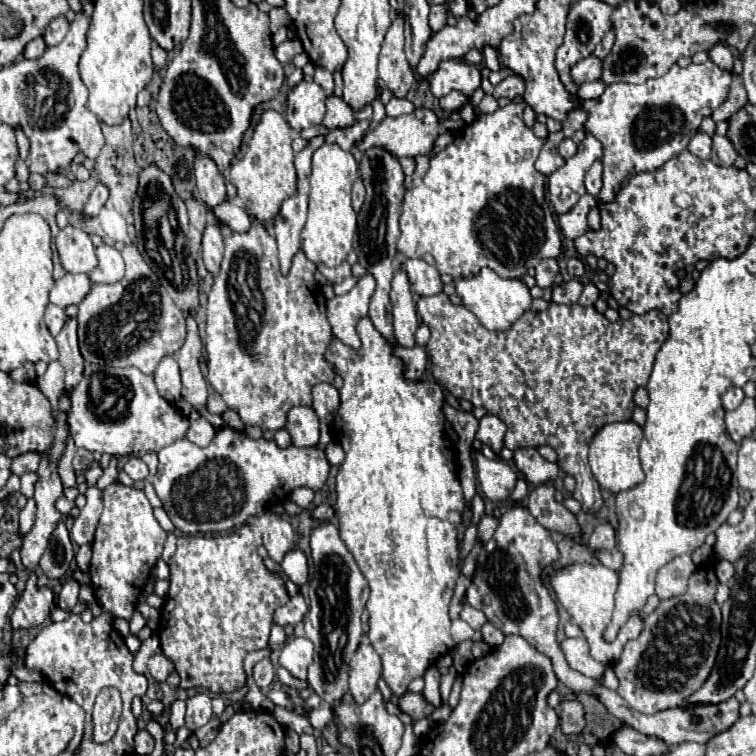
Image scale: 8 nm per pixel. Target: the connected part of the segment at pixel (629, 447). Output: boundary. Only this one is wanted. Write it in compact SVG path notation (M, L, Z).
M634 421L608 423L600 431L596 431L596 435L590 441L590 467L602 489L618 493L644 481L644 471L638 459L640 439L642 439L642 427L636 425Z

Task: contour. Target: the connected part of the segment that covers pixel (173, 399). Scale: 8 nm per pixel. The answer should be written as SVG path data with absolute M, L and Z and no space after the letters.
M170 355L160 361L158 369L154 371L154 381L164 399L168 399L172 405L180 401L180 371L178 363Z

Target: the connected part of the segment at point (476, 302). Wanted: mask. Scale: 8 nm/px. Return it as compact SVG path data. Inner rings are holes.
M488 267L480 269L480 273L476 273L468 279L466 277L454 279L454 285L456 285L456 293L460 295L462 303L480 319L480 323L486 329L492 329L492 331L506 331L524 311L530 309L530 303L532 303L530 289L526 287L524 281L502 279Z

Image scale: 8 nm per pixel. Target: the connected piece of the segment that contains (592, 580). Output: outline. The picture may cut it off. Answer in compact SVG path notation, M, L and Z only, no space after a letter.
M596 563L596 565L570 565L570 567L564 567L562 571L554 573L550 577L550 581L552 581L552 587L556 591L558 601L564 605L564 609L572 615L572 619L584 631L584 637L588 639L592 657L596 661L600 661L602 665L606 665L606 667L614 665L614 661L620 657L620 651L624 649L624 643L636 639L636 635L640 635L640 631L644 627L642 615L640 615L640 611L636 611L636 613L630 615L628 623L624 623L624 627L618 631L618 635L612 643L608 643L604 639L604 629L608 627L612 611L614 611L614 593L616 593L618 581L620 581L618 573L604 567L602 563Z

